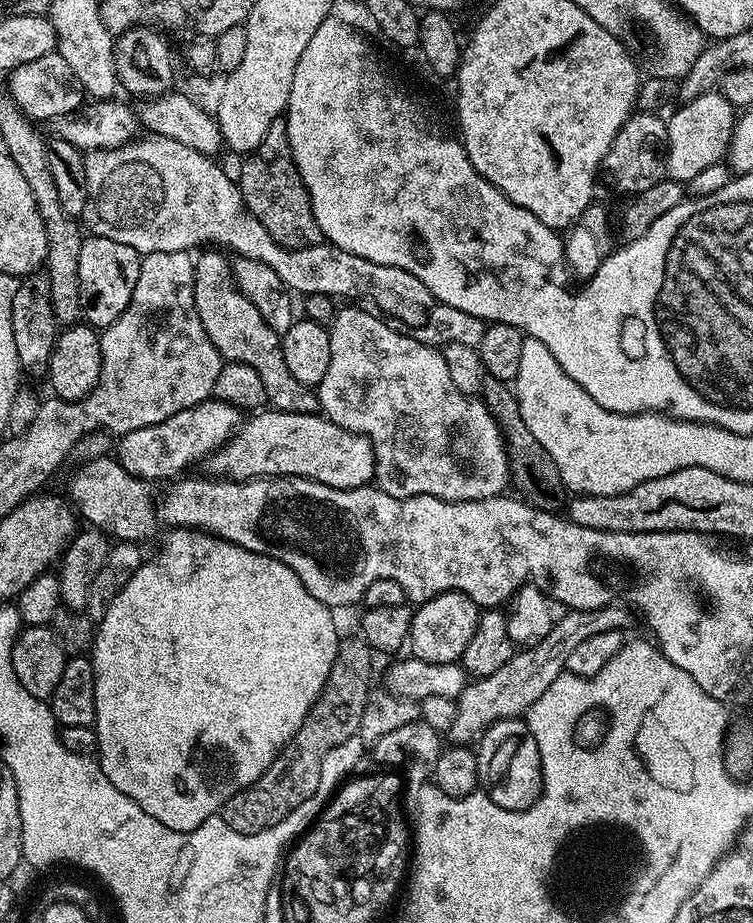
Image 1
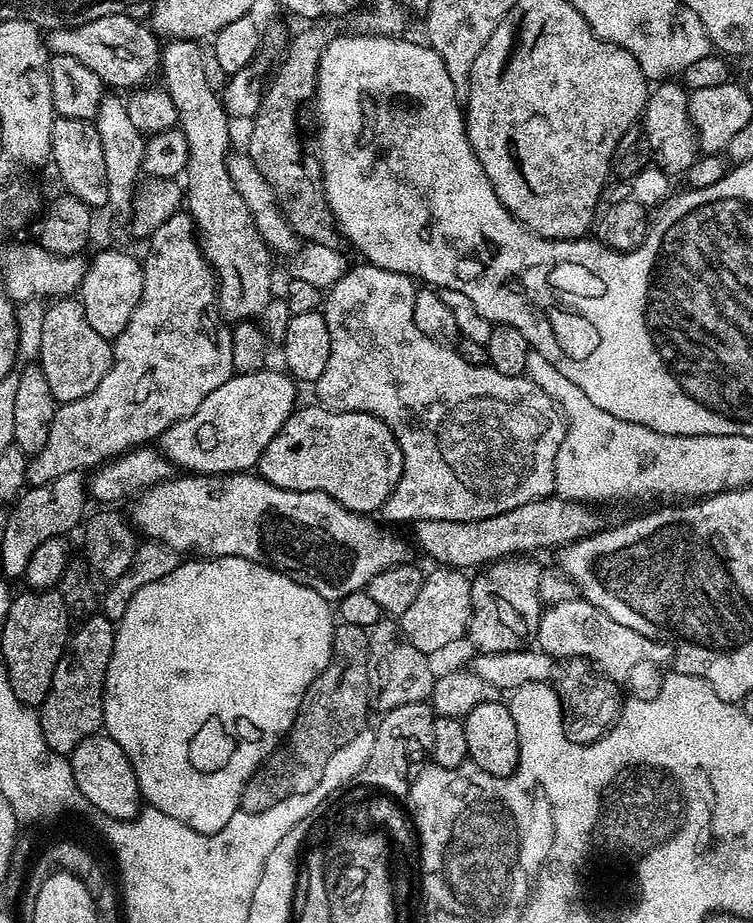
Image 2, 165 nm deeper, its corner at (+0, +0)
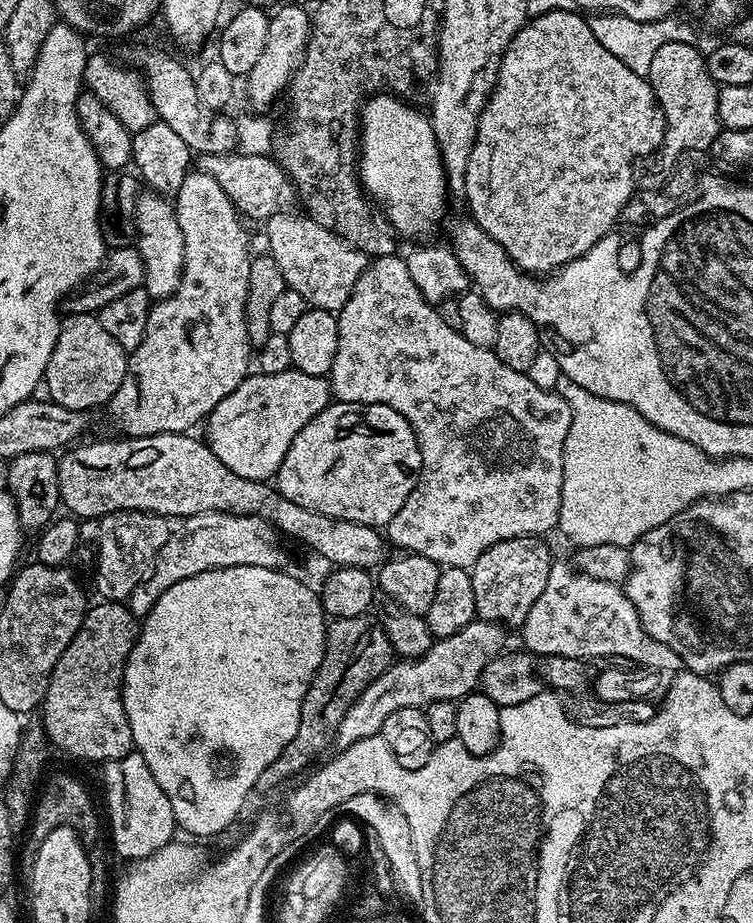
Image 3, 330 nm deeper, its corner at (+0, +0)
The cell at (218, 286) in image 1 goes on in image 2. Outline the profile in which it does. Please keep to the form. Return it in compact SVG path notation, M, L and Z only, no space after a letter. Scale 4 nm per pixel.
M169 39L160 53L158 72L161 77L164 75L162 87L170 94L174 110L178 110L178 129L189 146L186 211L196 224L200 249L204 251L208 265L216 276L216 299L220 313L228 322L248 322L260 318L256 316L263 317L268 311L268 303L274 298L274 256L227 170L230 117L224 108L221 93L212 89L212 80L208 77L209 61L205 49L203 52L199 47L201 45L194 40Z

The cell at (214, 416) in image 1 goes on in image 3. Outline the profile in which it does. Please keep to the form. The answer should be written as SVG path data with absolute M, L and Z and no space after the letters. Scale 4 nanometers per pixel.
M293 367L287 368L282 374L249 374L239 386L230 390L230 394L226 394L226 398L222 398L222 402L218 402L218 406L214 406L214 410L208 415L207 446L214 450L214 454L218 454L218 458L222 458L222 462L226 462L230 470L234 470L234 474L251 480L271 481L282 466L282 458L286 458L286 450L290 450L290 442L298 438L298 430L302 430L302 426L310 422L310 418L328 407L332 399L332 385L328 376L306 374Z

